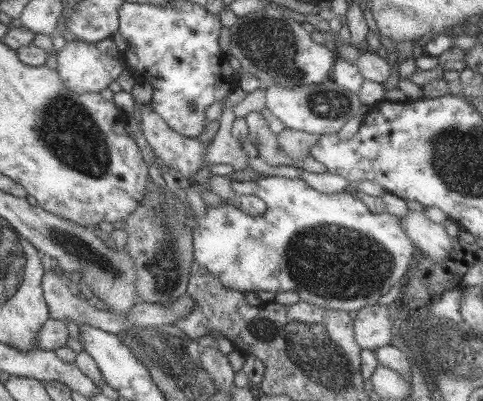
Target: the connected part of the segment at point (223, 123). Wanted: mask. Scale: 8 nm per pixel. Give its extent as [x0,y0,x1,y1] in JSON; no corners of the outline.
[203,86,249,171]

